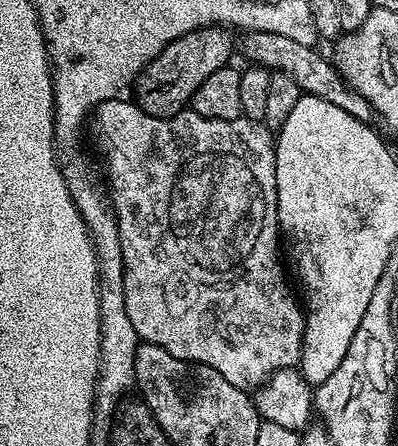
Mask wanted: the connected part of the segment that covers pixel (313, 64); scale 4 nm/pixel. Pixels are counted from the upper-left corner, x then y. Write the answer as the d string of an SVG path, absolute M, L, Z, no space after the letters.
M255 28L251 35L244 42L241 42L241 54L248 59L251 64L264 66L266 70L281 74L291 74L293 80L297 80L300 91L305 94L312 94L321 100L329 100L329 104L337 104L337 108L345 108L349 116L357 116L357 120L368 124L376 121L375 109L357 91L348 86L332 59L322 58L311 46L306 46L303 42L298 42L295 38L290 38L287 34L278 34L275 28Z

